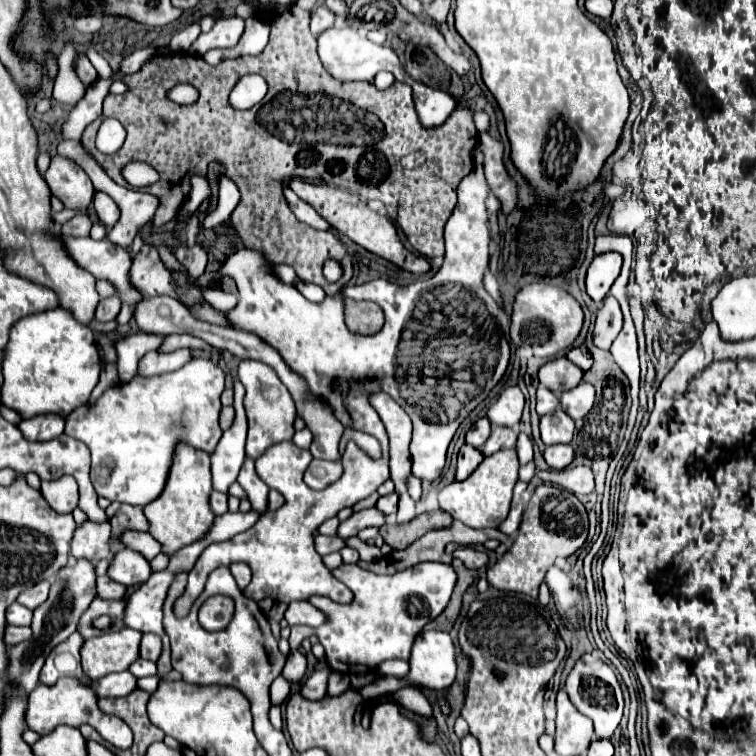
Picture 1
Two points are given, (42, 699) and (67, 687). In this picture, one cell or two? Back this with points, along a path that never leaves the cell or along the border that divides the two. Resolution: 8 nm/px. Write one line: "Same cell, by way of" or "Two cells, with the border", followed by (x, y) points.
Same cell, by way of (54, 693)

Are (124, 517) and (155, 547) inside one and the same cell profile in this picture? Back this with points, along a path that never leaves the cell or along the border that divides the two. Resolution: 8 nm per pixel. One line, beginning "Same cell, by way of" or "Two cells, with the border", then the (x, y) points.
Two cells, with the border (125, 549), (123, 543), (120, 541), (120, 539), (118, 539), (119, 534), (121, 532), (124, 532), (125, 530), (149, 531)

